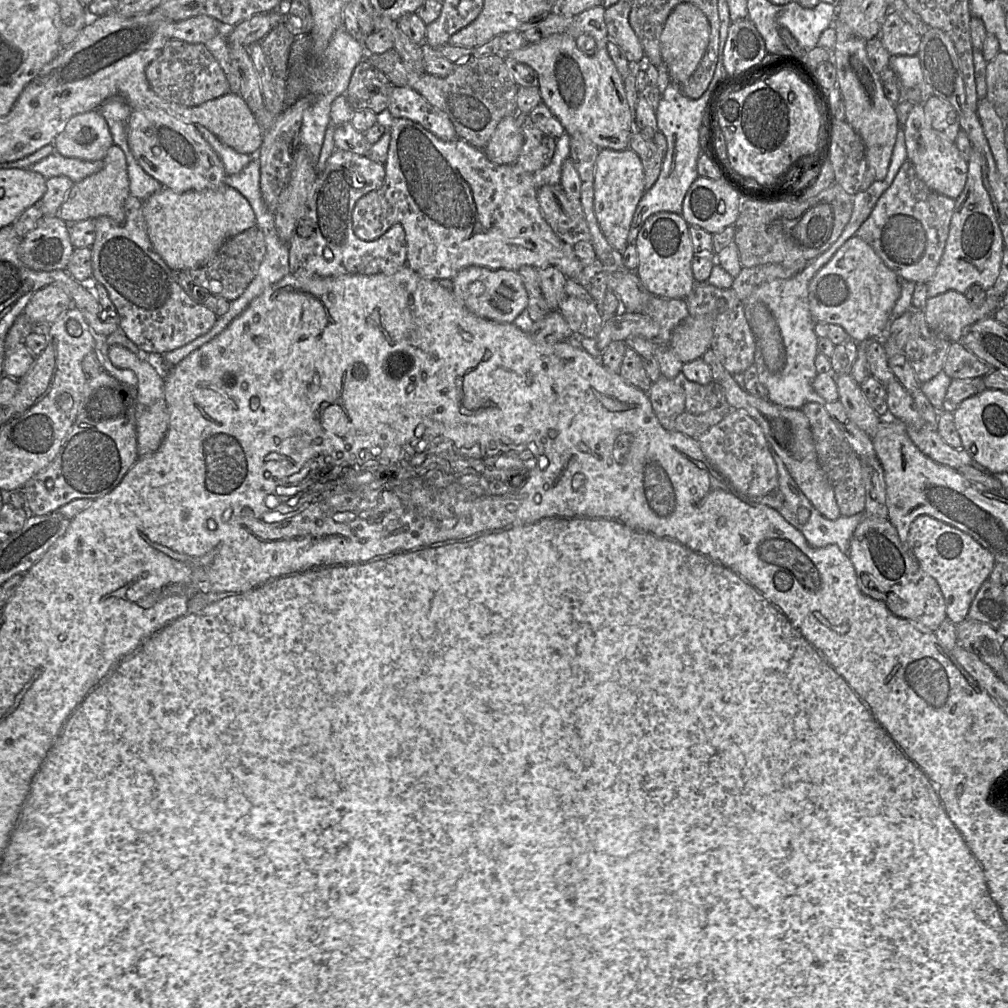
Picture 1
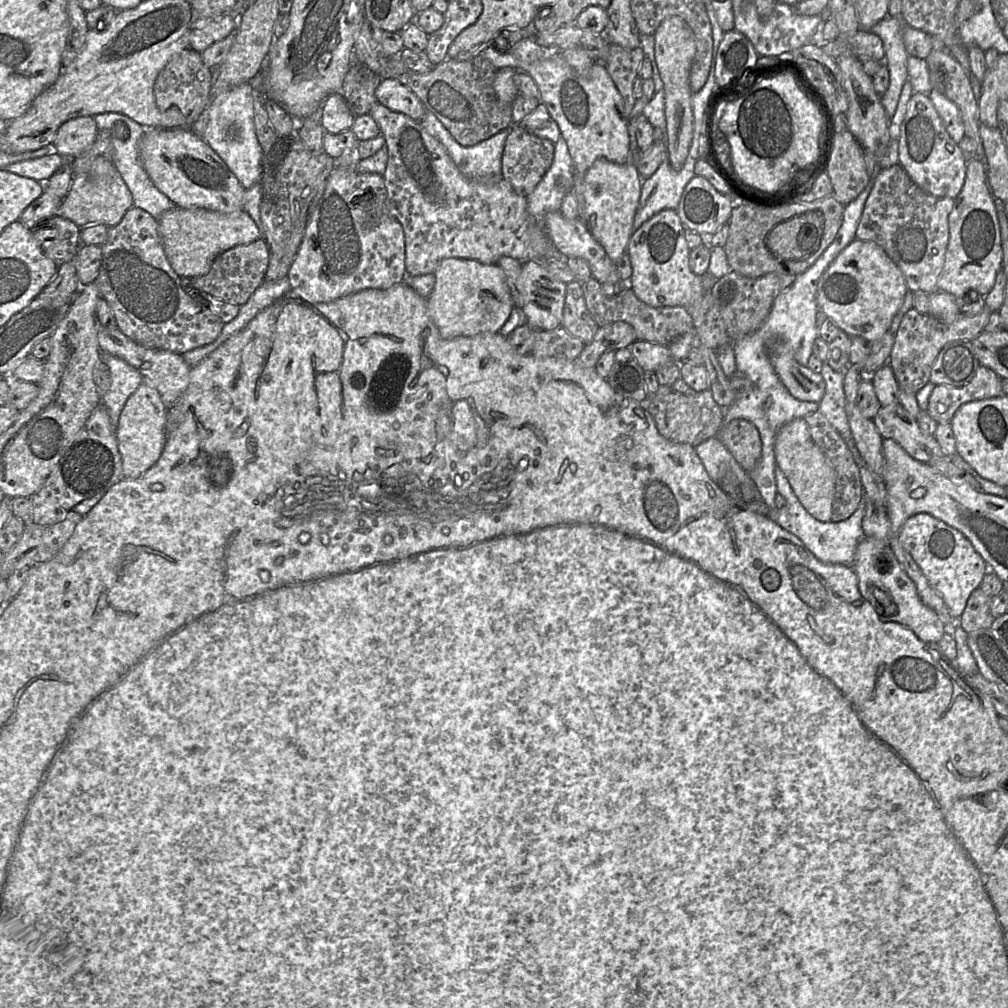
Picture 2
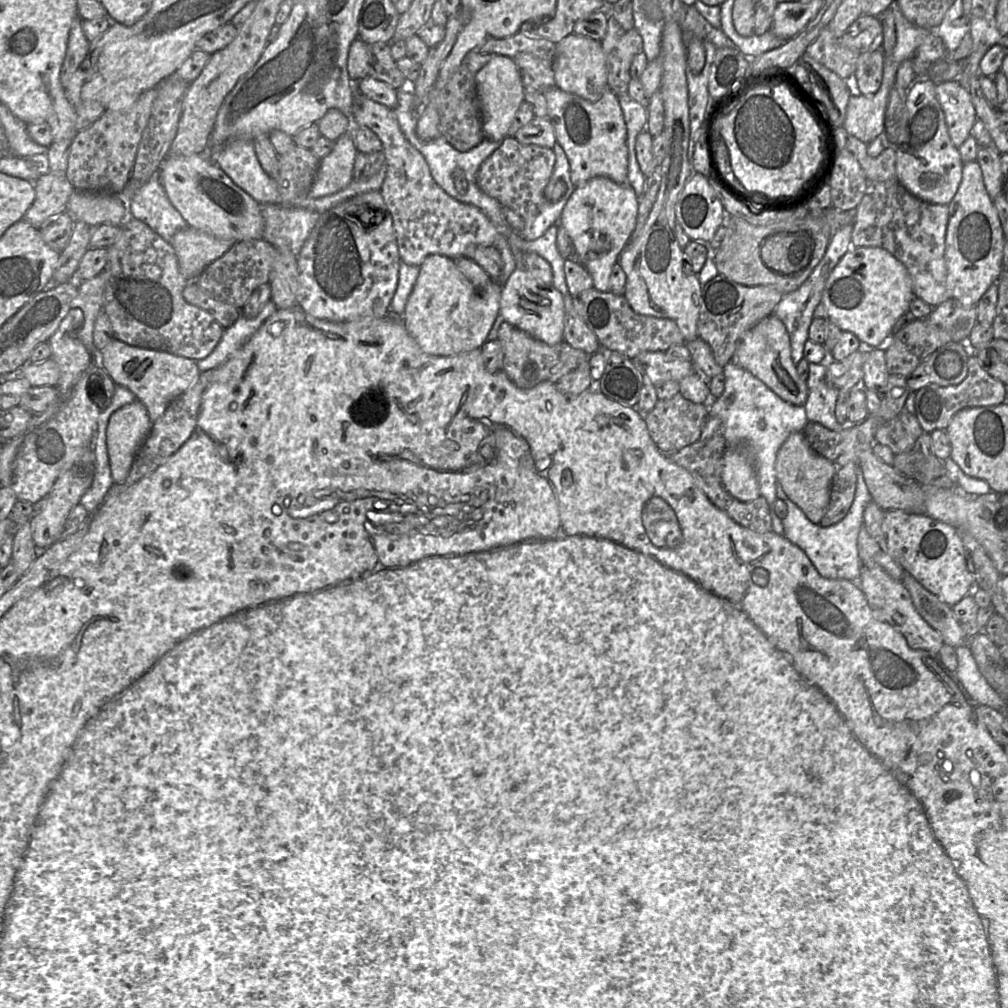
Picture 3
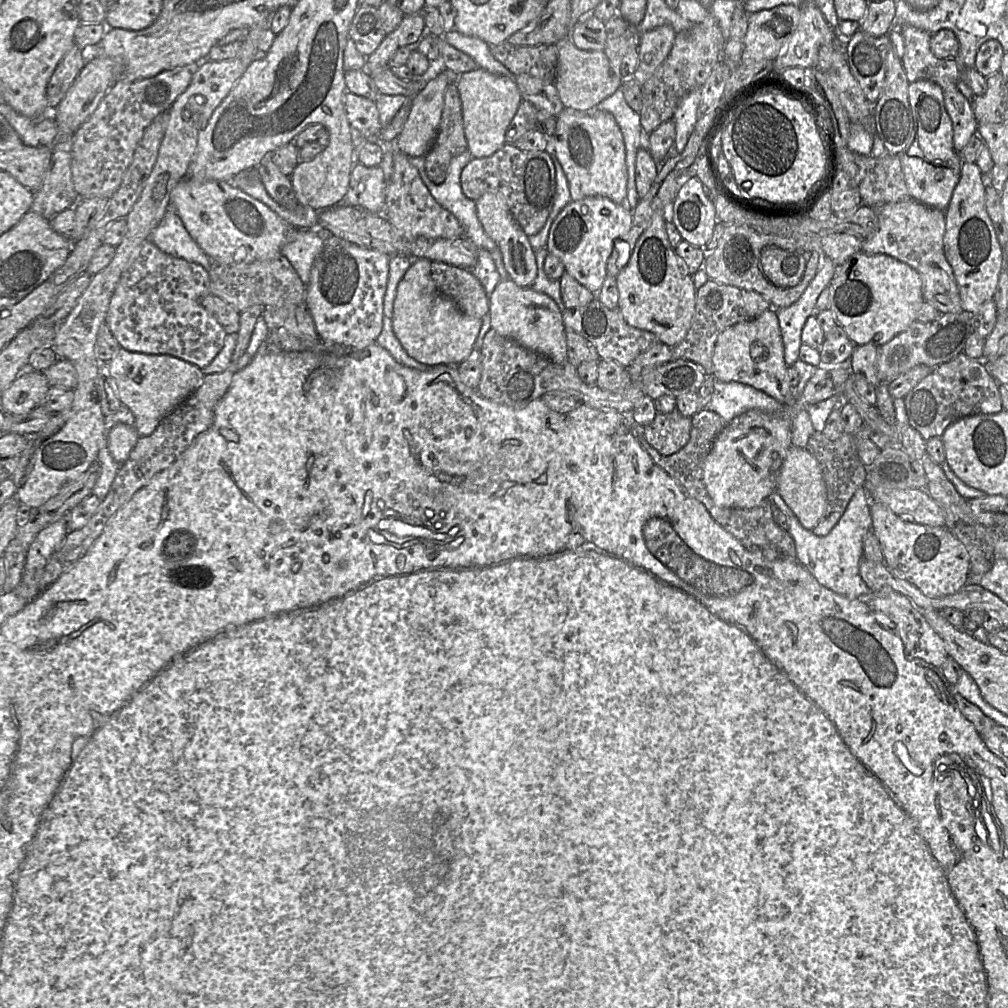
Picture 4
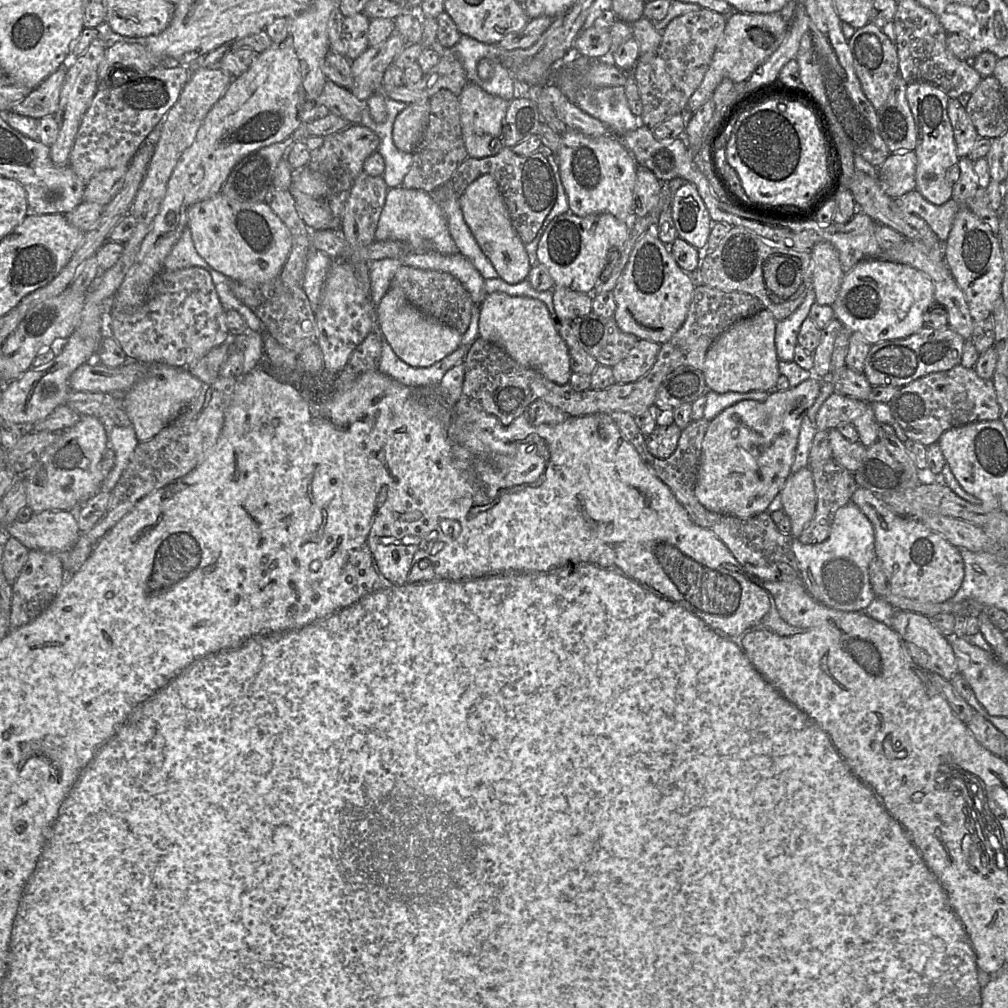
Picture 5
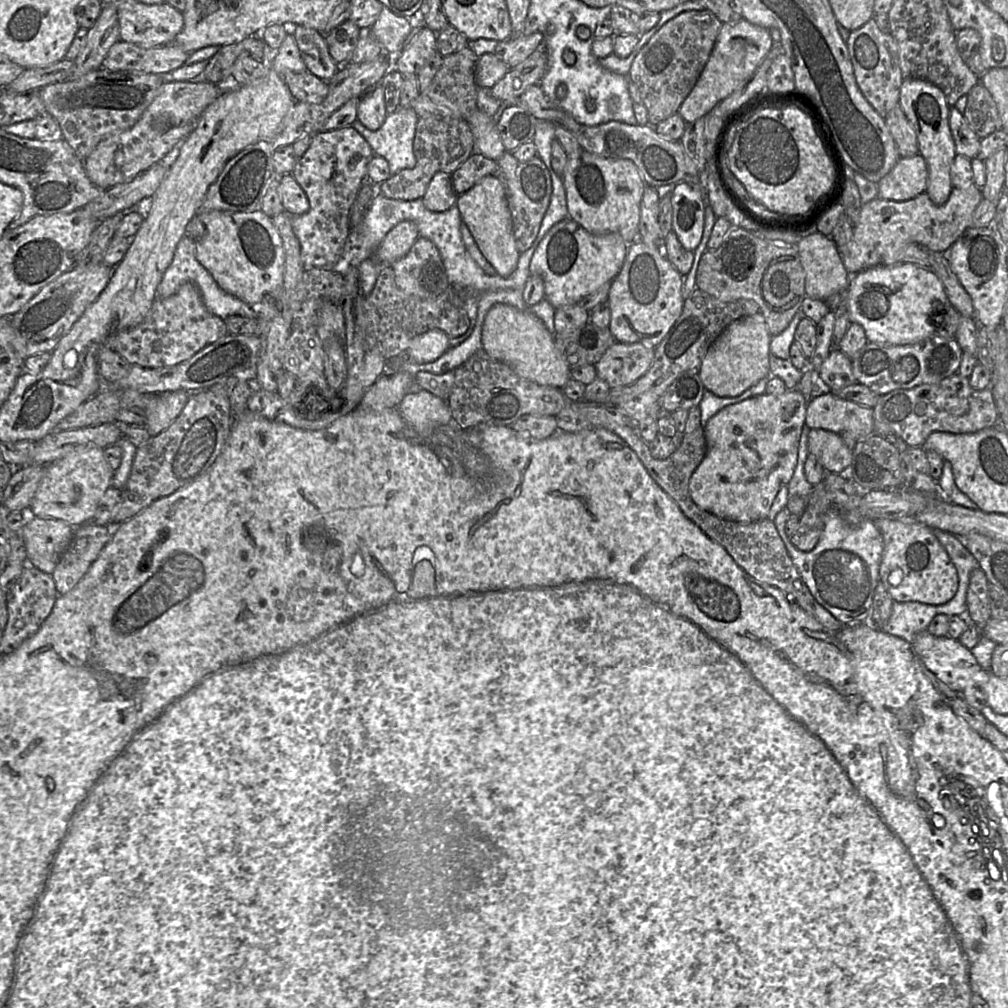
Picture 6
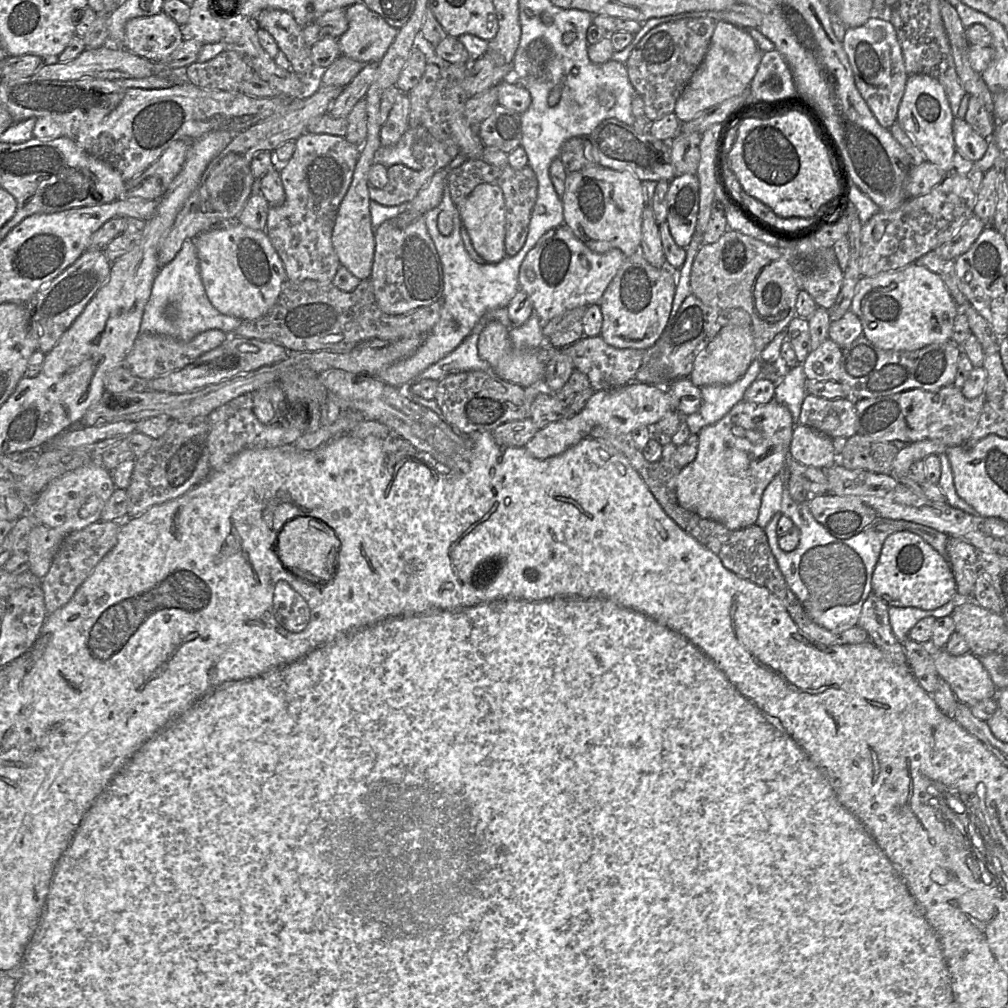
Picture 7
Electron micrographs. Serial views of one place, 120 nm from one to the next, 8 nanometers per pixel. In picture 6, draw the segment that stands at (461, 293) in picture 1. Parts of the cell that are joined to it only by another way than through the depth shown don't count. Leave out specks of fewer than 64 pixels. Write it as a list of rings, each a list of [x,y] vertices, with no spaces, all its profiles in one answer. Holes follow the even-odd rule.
[[[429,330],[414,337],[404,356],[416,364],[433,362],[449,349],[449,336],[442,330]]]

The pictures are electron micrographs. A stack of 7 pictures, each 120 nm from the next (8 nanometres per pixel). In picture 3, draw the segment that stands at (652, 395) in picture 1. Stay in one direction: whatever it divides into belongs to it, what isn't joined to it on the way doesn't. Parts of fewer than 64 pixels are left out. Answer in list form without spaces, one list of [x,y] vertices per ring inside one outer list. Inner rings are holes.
[[[678,392],[670,399],[658,399],[645,422],[657,447],[668,454],[695,443],[708,415],[707,404],[693,403]]]

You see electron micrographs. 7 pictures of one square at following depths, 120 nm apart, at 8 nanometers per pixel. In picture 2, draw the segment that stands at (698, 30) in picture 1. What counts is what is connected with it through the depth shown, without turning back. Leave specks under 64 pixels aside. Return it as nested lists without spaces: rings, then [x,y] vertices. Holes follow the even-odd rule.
[[[679,16],[665,19],[654,34],[655,59],[663,82],[665,97],[667,154],[670,166],[680,170],[689,153],[693,138],[694,117],[690,89],[690,70],[696,53],[695,37],[687,23]]]

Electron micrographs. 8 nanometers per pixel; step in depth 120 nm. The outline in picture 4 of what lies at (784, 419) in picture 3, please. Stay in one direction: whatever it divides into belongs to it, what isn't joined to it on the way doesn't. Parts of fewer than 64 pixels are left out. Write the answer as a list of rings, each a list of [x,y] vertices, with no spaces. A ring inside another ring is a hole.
[[[715,381],[710,403],[704,409],[719,414],[728,424],[748,410],[779,413],[787,407],[761,390],[739,382]]]

